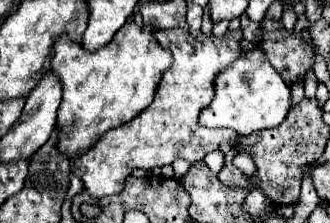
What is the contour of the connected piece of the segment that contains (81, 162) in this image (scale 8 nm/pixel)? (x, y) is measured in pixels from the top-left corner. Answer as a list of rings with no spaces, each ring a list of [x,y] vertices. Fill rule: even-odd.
[[[179,27],[179,29],[159,29],[155,33],[159,45],[163,49],[169,49],[171,55],[173,55],[173,65],[163,73],[161,77],[161,83],[157,85],[157,91],[155,91],[155,97],[153,97],[153,103],[143,111],[139,113],[133,121],[121,125],[121,127],[115,127],[111,131],[107,131],[99,143],[95,143],[89,151],[85,151],[81,157],[75,157],[73,161],[73,175],[77,175],[81,181],[83,181],[83,189],[93,195],[95,199],[101,199],[105,195],[117,195],[123,191],[125,187],[125,179],[131,175],[133,169],[153,169],[153,167],[163,167],[163,165],[171,165],[177,157],[181,159],[187,159],[191,163],[195,161],[203,161],[207,153],[215,151],[215,149],[221,149],[223,155],[225,155],[225,167],[223,171],[219,173],[219,179],[225,183],[225,185],[241,185],[241,187],[247,187],[251,181],[231,163],[233,157],[235,157],[235,133],[231,129],[205,129],[205,127],[199,127],[197,123],[197,117],[201,113],[201,109],[205,105],[211,103],[213,99],[213,79],[215,75],[225,69],[227,65],[231,65],[237,57],[241,57],[241,45],[239,41],[243,39],[241,35],[241,29],[237,31],[227,31],[227,35],[223,39],[211,35],[189,35],[189,29],[187,27]]]

